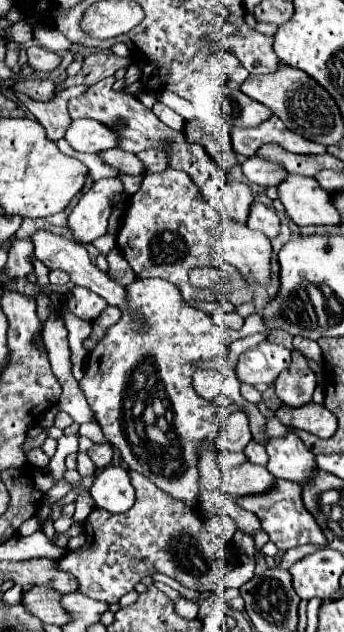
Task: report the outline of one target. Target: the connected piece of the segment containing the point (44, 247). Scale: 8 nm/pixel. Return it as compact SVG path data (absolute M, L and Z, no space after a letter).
M35 229L35 233L31 235L31 241L35 245L35 257L49 269L61 269L61 271L67 271L71 275L71 281L75 285L81 285L81 287L87 287L91 291L95 291L97 295L101 295L109 305L121 309L121 311L129 311L127 307L127 291L123 285L115 283L113 279L109 279L109 275L105 275L103 271L99 271L95 265L91 265L89 261L89 255L85 251L85 247L81 243L75 243L71 239L65 239L65 237L59 237L51 231L45 231L45 229Z

